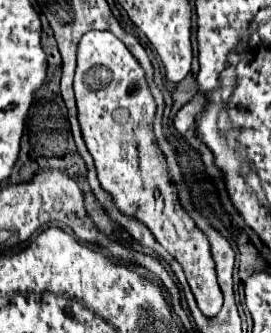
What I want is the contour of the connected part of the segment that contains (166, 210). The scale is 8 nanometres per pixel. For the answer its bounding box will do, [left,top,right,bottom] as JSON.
[73,31,223,317]

